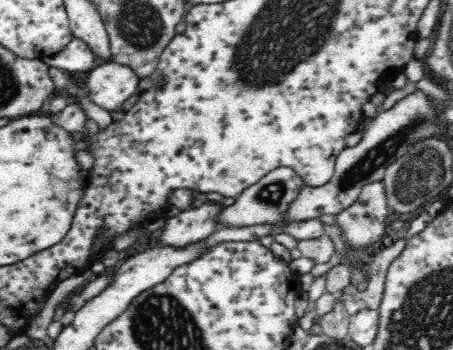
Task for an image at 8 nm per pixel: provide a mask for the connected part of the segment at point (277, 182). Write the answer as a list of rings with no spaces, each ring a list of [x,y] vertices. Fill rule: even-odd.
[[[280,166],[263,176],[257,185],[251,186],[243,194],[239,194],[237,201],[231,206],[225,206],[221,214],[219,227],[229,225],[252,225],[259,223],[276,223],[282,219],[286,208],[295,200],[299,193],[306,188],[304,180],[288,166]]]

